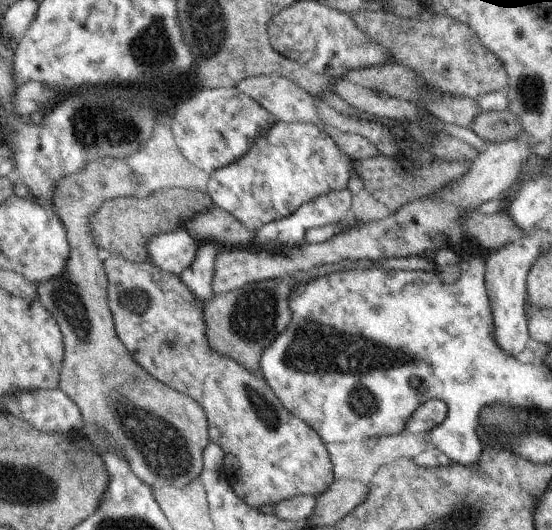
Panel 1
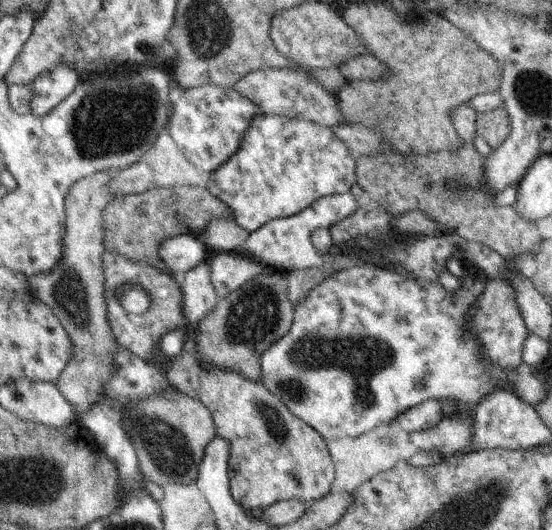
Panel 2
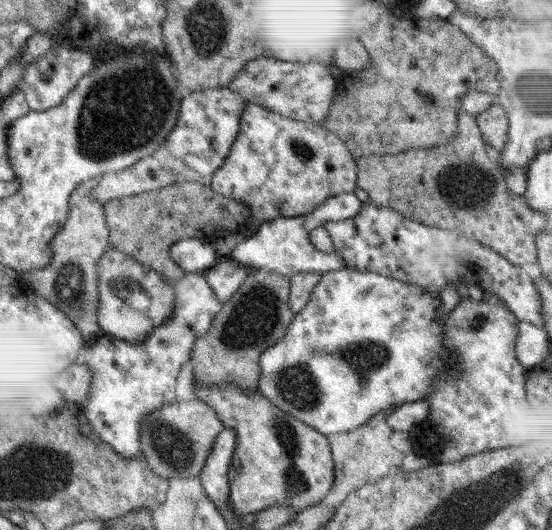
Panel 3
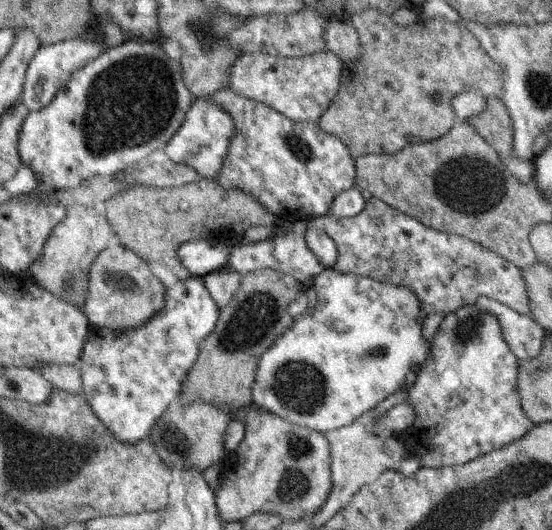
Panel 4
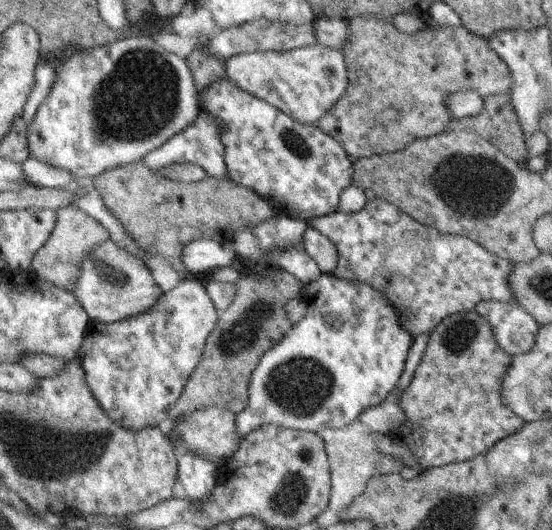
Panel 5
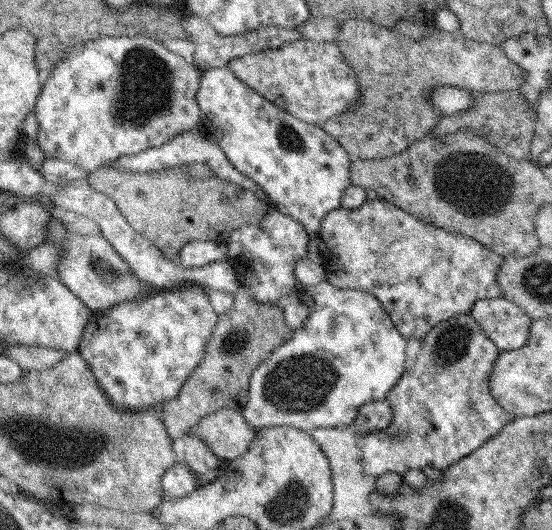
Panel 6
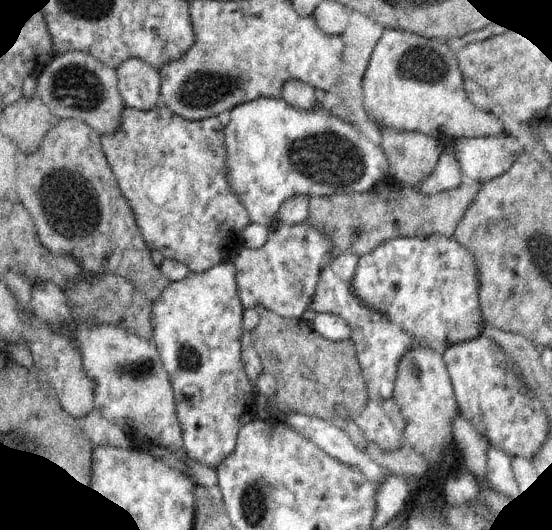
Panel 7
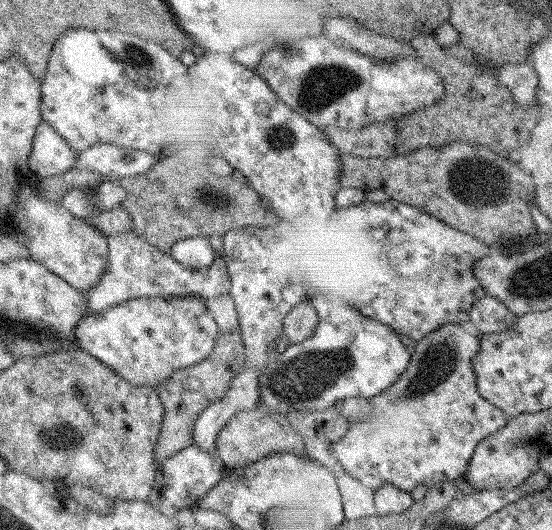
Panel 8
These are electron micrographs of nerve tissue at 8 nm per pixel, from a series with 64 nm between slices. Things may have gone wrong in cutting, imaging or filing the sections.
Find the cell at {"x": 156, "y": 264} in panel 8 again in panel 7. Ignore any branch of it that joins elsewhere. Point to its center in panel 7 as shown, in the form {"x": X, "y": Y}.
{"x": 380, "y": 341}

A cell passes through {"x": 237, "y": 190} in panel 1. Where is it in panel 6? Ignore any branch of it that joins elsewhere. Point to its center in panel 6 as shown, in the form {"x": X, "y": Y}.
{"x": 302, "y": 172}

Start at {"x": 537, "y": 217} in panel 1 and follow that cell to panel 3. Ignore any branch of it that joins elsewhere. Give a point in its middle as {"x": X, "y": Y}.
{"x": 548, "y": 187}

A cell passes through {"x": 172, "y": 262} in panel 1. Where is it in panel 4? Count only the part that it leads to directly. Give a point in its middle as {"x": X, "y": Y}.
{"x": 202, "y": 256}

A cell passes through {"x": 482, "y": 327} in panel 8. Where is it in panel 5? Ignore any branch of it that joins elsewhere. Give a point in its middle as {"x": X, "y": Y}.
{"x": 516, "y": 330}

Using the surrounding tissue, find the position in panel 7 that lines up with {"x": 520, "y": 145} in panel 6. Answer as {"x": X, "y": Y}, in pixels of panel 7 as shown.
{"x": 11, "y": 205}

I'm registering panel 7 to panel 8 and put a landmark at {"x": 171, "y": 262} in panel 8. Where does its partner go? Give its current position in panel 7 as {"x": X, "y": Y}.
{"x": 356, "y": 333}

